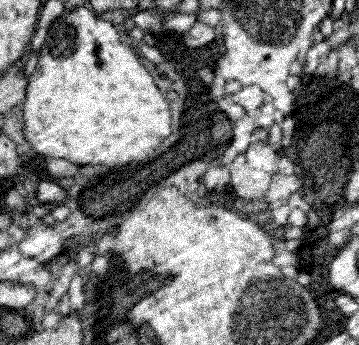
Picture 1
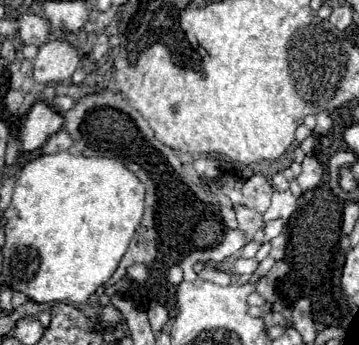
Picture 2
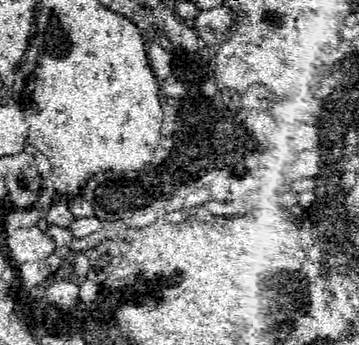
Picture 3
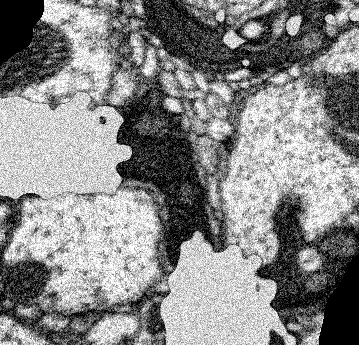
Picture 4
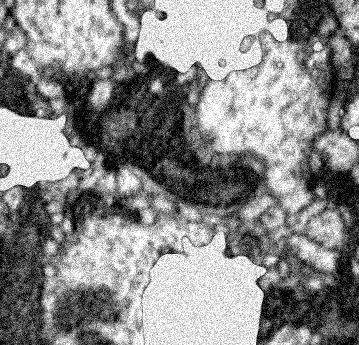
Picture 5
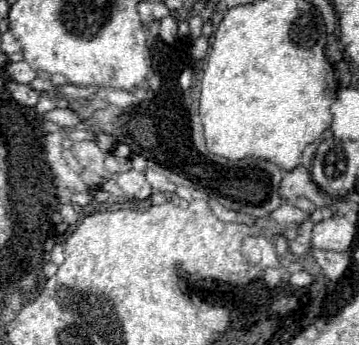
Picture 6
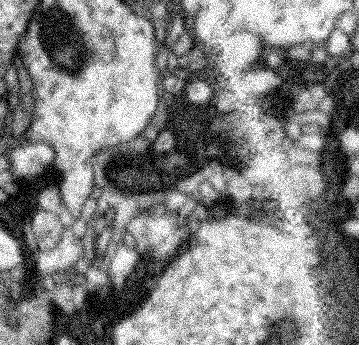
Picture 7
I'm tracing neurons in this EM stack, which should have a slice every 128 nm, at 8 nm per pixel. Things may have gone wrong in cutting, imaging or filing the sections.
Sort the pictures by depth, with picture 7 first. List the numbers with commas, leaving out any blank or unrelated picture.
7, 5, 3, 6, 4, 2, 1

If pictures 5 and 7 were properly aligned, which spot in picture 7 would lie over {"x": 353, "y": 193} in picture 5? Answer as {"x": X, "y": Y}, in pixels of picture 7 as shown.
{"x": 15, "y": 198}

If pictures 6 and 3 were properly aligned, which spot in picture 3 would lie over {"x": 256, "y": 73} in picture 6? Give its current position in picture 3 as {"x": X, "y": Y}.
{"x": 101, "y": 84}

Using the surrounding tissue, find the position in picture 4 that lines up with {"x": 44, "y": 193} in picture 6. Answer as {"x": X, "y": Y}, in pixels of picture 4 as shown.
{"x": 218, "y": 61}

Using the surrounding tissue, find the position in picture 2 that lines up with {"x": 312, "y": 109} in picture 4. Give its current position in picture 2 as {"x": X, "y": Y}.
{"x": 295, "y": 88}

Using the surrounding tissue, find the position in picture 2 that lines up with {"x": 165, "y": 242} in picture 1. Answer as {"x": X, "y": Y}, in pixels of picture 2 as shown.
{"x": 185, "y": 98}

